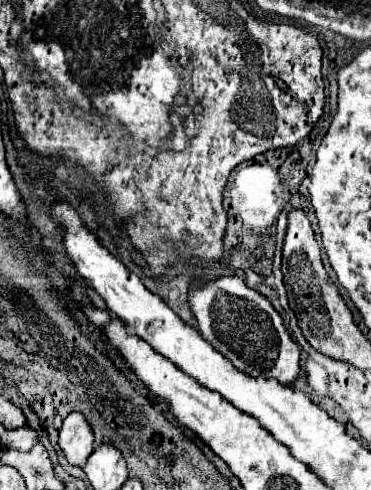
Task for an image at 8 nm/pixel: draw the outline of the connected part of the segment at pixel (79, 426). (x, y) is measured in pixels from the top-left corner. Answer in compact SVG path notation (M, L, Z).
M70 413L58 435L58 445L70 465L84 467L88 455L94 451L94 433L82 413Z

